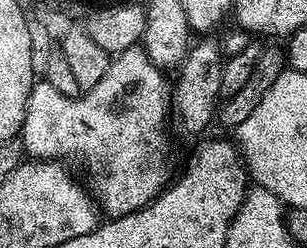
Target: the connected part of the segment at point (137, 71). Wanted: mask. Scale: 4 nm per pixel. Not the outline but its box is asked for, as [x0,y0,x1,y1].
[23,47,171,218]

